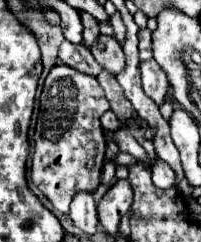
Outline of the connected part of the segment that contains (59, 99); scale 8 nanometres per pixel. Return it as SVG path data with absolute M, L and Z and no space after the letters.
M56 64L44 80L34 132L30 178L62 214L68 214L72 196L78 190L94 190L100 184L100 170L106 150L100 116L108 108L110 104L104 96L104 90L94 76L86 76L64 64Z

